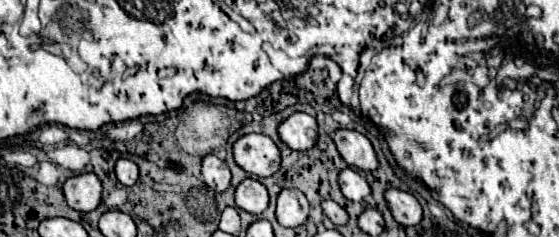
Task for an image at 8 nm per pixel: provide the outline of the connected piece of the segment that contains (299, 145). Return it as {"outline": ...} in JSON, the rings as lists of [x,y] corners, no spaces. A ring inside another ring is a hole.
{"outline":[[[296,112],[290,118],[286,118],[280,128],[280,138],[284,144],[288,144],[292,150],[310,150],[318,144],[318,122],[314,116]]]}

